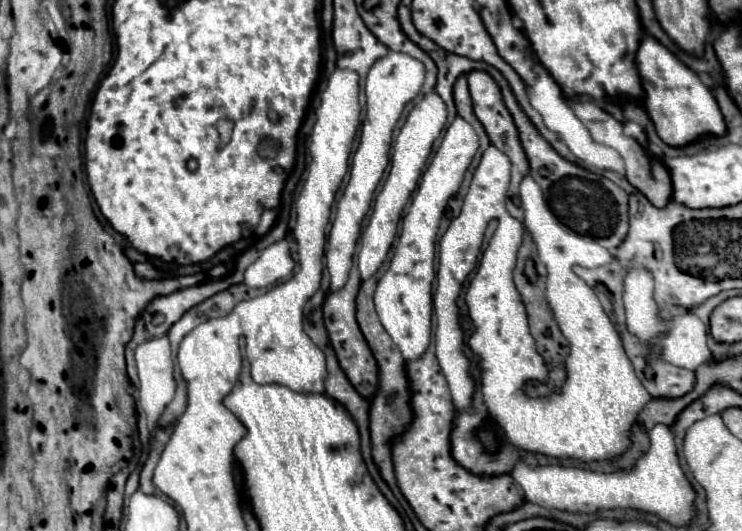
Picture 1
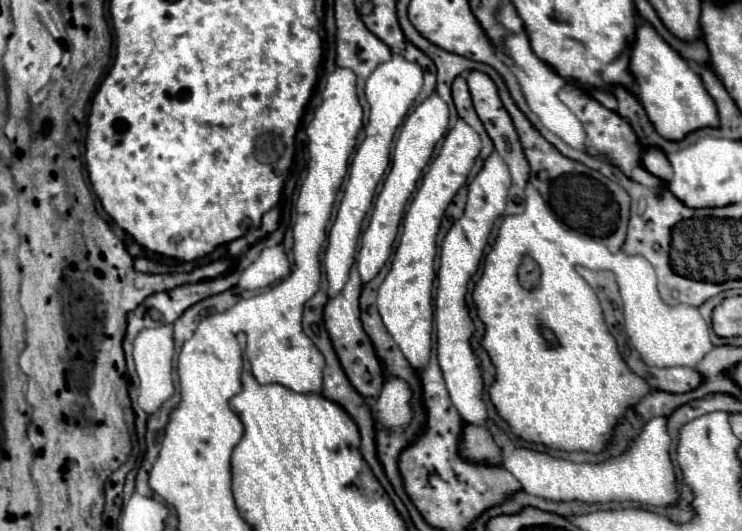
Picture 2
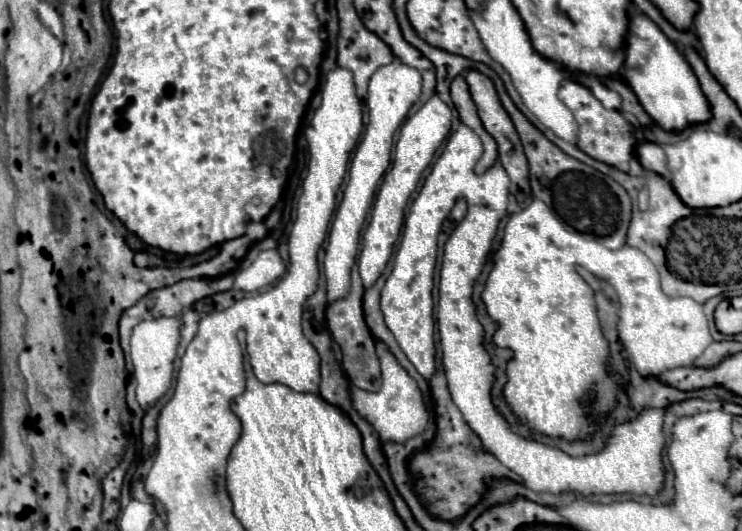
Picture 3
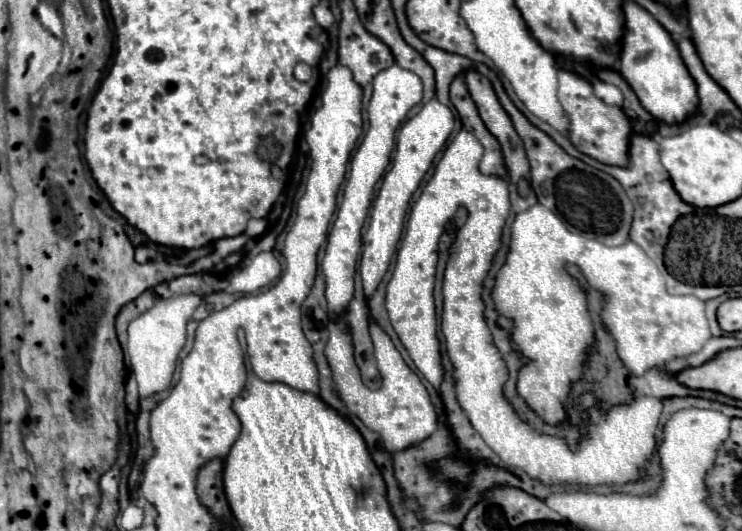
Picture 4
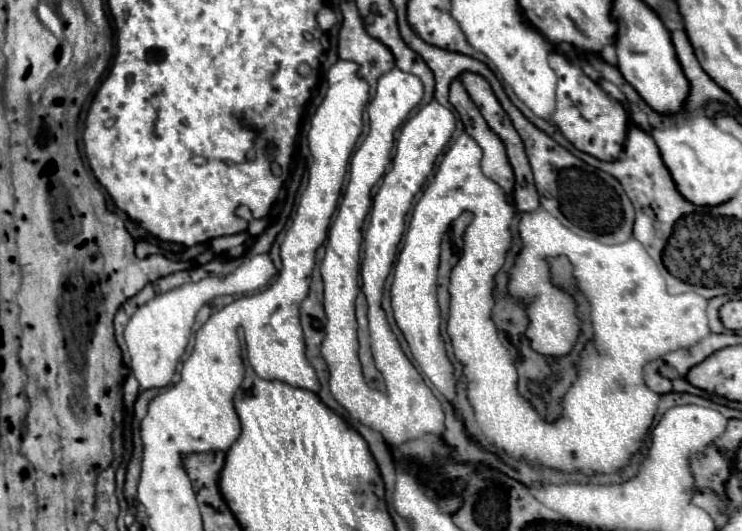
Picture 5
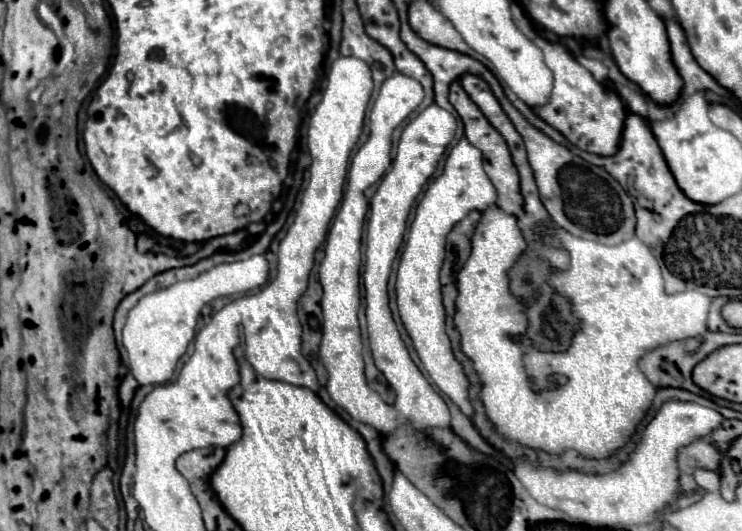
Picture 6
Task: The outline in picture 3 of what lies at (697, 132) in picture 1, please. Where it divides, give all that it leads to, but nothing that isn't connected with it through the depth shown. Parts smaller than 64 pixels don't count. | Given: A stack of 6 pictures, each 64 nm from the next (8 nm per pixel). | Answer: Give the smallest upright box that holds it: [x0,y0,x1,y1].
[622,14,712,132]

